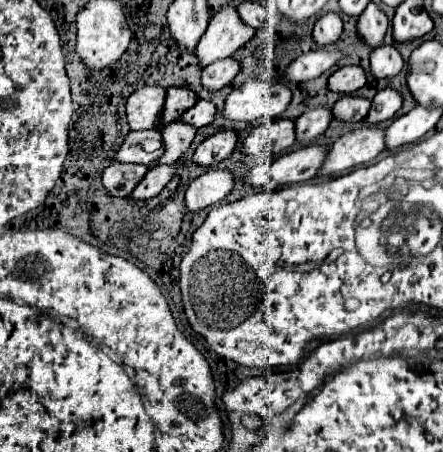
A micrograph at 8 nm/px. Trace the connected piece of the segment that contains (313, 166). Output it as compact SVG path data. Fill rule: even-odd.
M305 147L273 161L271 177L277 185L293 185L311 181L325 161L325 147Z

